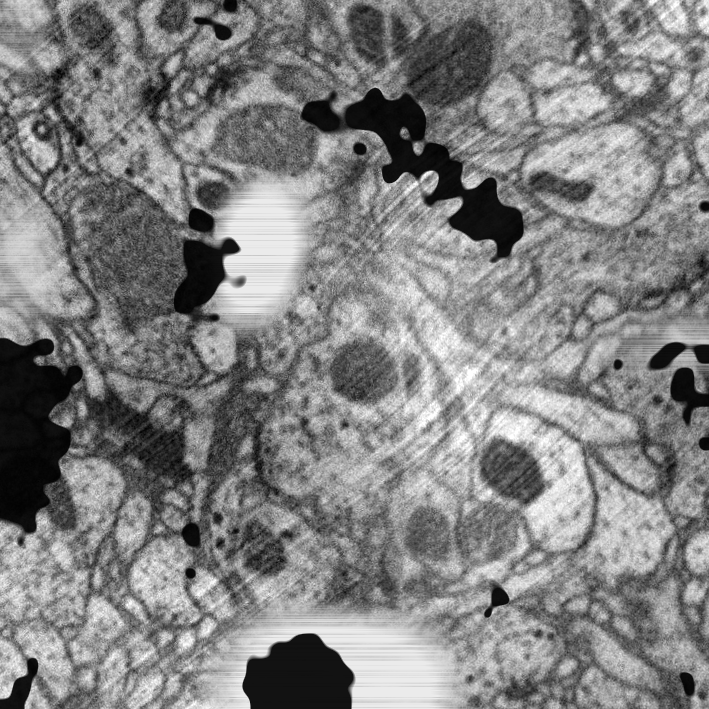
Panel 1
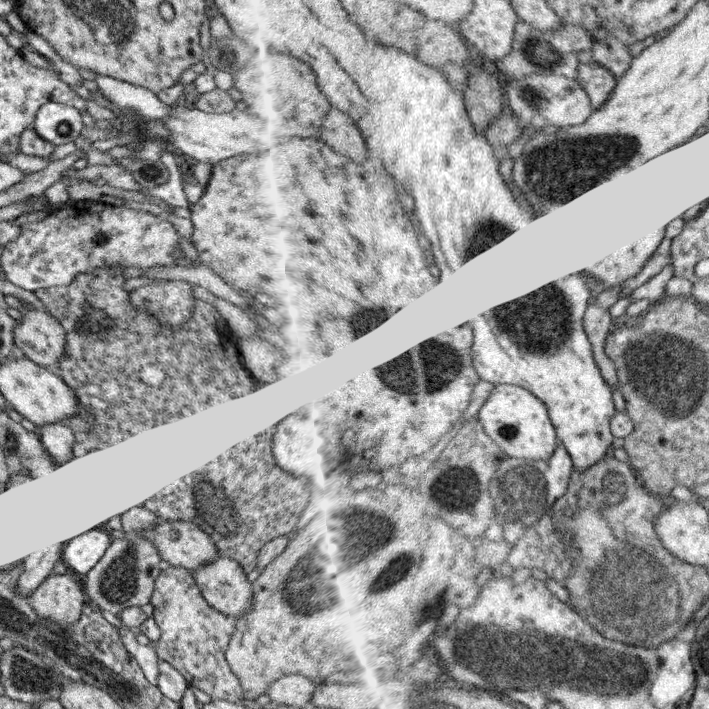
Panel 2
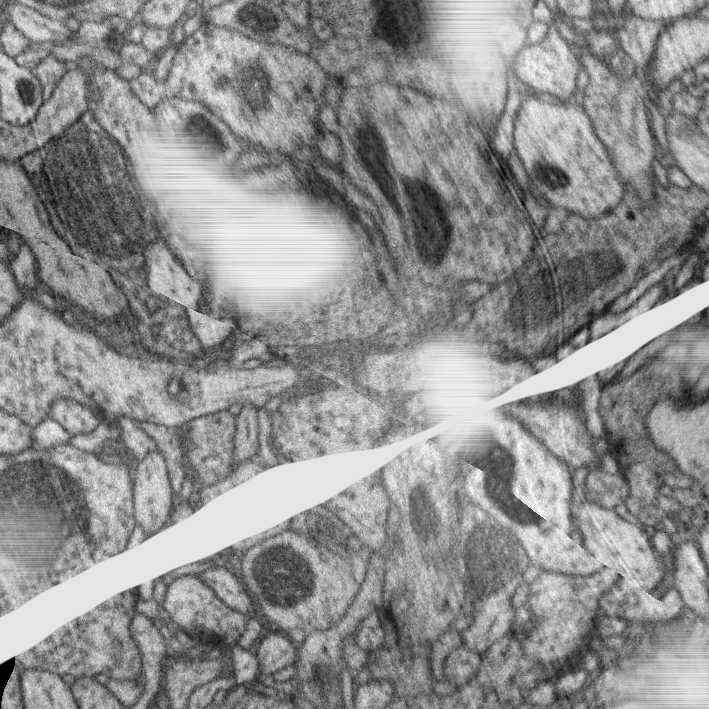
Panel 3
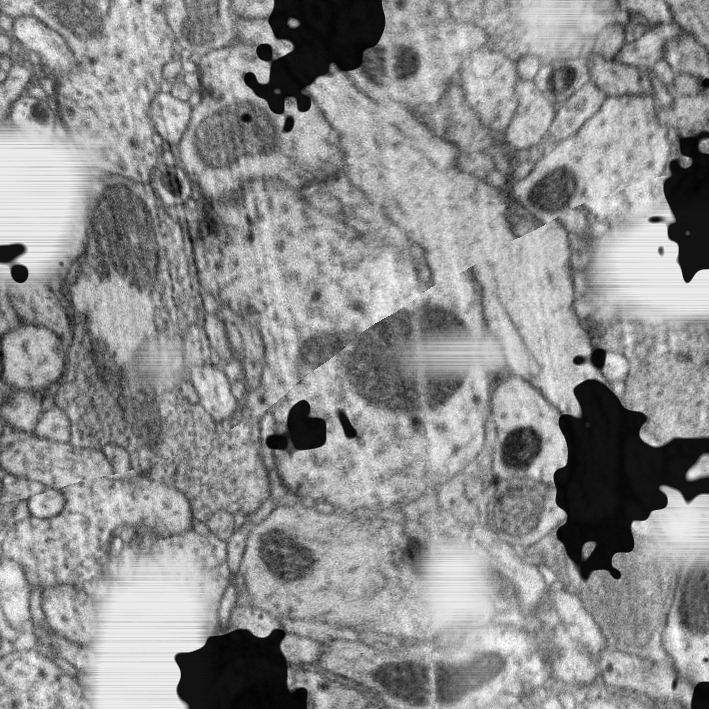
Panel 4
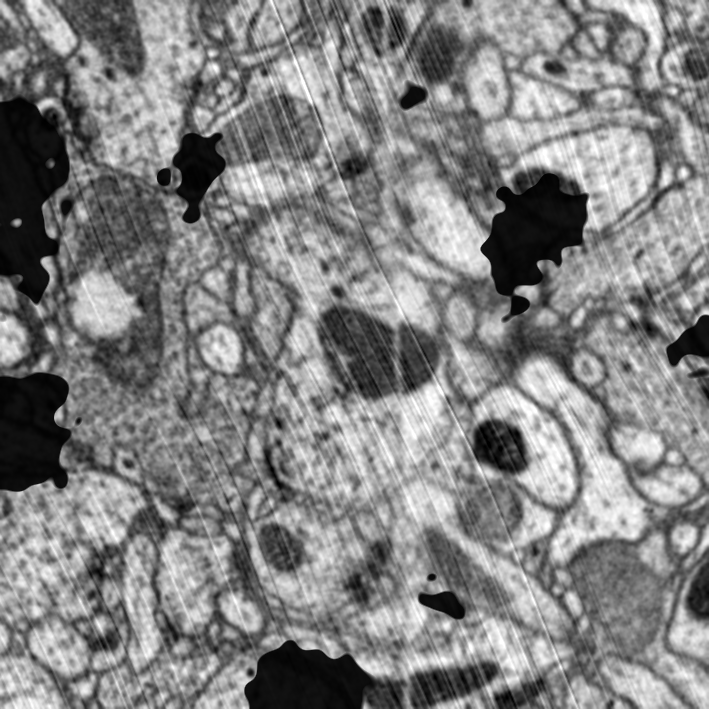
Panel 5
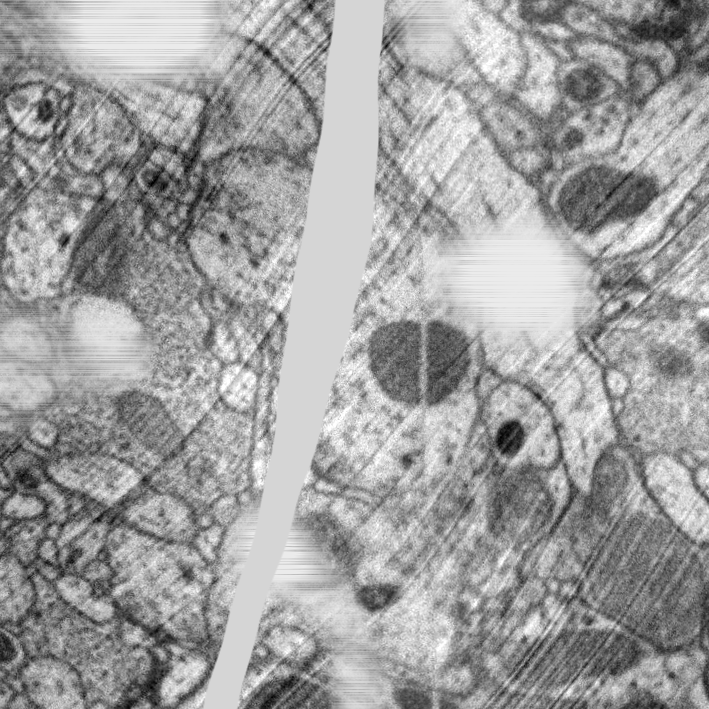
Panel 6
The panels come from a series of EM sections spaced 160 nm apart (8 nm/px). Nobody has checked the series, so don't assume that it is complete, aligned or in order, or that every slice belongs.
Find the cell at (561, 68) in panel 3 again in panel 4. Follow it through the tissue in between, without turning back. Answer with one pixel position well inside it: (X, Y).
(534, 118)

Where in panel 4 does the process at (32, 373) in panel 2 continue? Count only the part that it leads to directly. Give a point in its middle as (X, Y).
(29, 358)

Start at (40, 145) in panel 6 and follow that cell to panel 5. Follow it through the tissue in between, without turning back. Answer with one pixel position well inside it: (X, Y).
(127, 251)

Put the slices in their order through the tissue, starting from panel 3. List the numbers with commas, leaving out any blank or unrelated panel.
3, 1, 5, 4, 6, 2

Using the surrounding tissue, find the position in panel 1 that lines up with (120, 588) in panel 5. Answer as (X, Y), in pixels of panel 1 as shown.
(110, 578)

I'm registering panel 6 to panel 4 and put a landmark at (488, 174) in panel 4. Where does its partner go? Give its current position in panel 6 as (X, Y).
(512, 164)

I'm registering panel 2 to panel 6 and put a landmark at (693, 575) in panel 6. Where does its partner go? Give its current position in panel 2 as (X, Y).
(686, 600)

